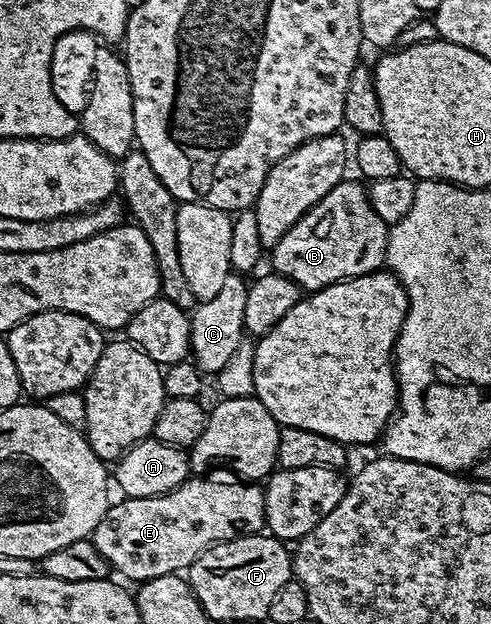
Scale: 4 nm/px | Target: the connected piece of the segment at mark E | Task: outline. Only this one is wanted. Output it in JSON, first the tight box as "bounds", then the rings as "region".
{"bounds":[91,475,265,583],"region":[[[193,475],[188,481],[184,481],[179,487],[175,487],[170,493],[160,493],[154,497],[125,497],[121,502],[110,504],[109,510],[103,515],[103,519],[95,527],[95,531],[91,535],[93,546],[99,551],[99,555],[103,555],[103,559],[107,559],[110,570],[122,573],[125,577],[130,577],[133,583],[140,583],[147,579],[155,579],[159,575],[167,575],[168,573],[181,573],[188,570],[193,560],[200,555],[204,549],[210,545],[217,545],[221,541],[233,541],[236,537],[244,537],[246,535],[257,535],[265,529],[265,490],[260,484],[246,483],[241,479],[232,479],[233,481],[212,481],[209,475]]]}

